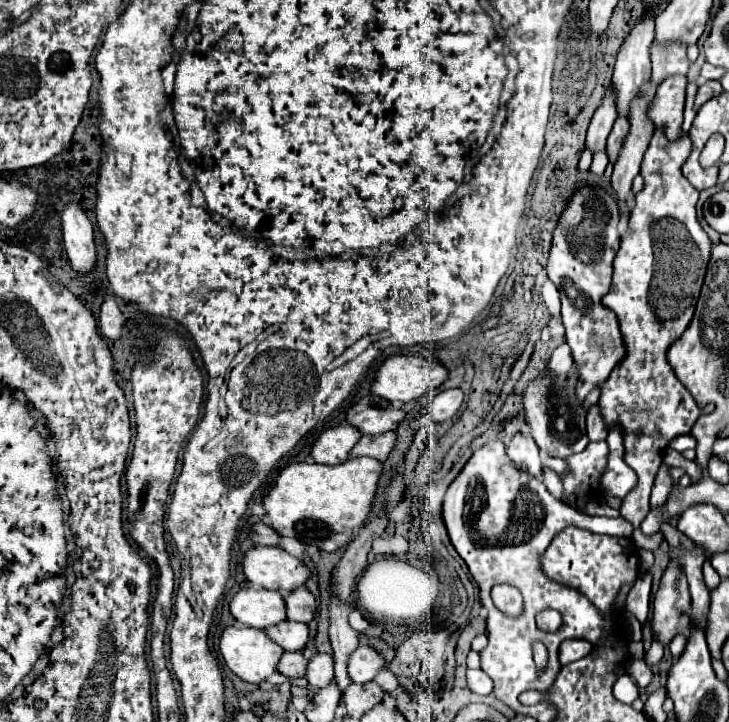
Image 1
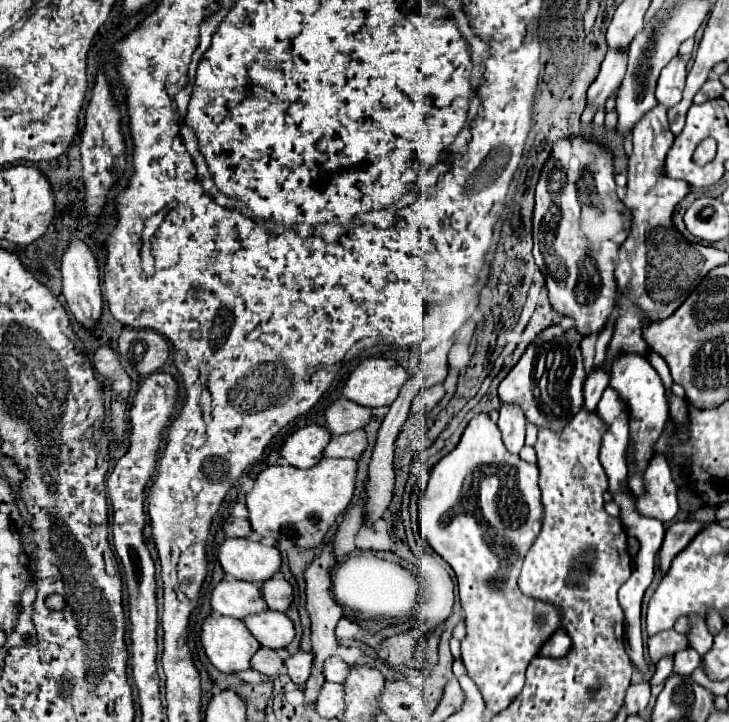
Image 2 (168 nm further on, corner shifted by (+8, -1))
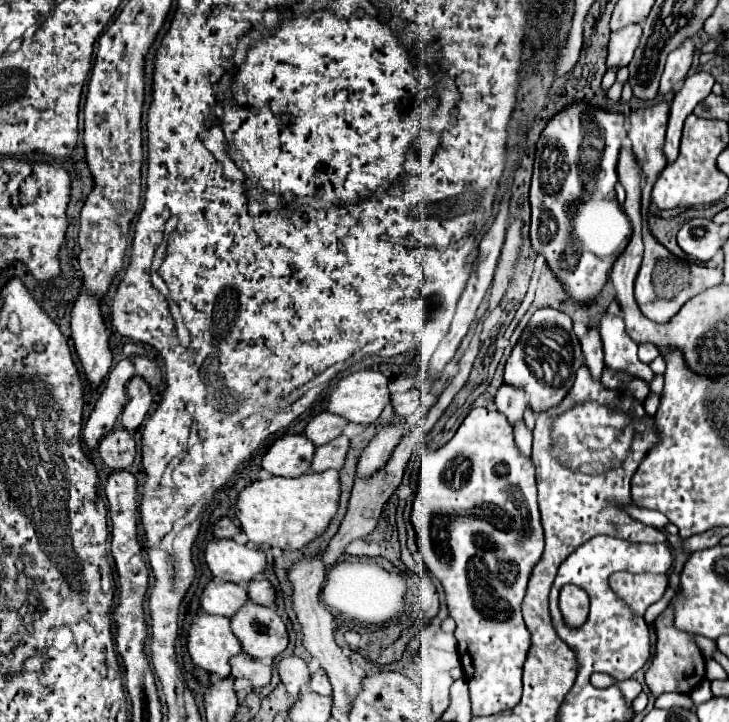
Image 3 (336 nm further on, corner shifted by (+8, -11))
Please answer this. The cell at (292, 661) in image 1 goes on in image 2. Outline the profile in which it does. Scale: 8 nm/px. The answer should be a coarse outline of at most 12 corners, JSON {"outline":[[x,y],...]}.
{"outline":[[260,647],[250,661],[262,675],[280,675],[284,661],[274,649]]}

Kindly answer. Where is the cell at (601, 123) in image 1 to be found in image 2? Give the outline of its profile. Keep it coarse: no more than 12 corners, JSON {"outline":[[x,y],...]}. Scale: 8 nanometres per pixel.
{"outline":[[608,49],[588,103],[602,109],[626,75],[626,53]]}

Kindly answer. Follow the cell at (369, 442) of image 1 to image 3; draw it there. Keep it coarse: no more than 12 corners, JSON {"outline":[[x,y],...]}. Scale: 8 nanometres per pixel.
{"outline":[[344,435],[316,447],[312,471],[342,469],[350,441]]}

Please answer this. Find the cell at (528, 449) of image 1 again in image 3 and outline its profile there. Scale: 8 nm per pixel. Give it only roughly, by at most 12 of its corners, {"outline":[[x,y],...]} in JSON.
{"outline":[[502,383],[496,407],[514,425],[526,407],[524,389]]}

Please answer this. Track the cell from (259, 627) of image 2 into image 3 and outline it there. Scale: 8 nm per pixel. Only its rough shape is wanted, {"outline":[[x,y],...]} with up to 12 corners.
{"outline":[[248,601],[230,617],[244,653],[274,659],[288,631],[274,607]]}

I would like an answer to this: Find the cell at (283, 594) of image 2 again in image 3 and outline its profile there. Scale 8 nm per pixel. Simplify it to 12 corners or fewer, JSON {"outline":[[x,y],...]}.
{"outline":[[268,579],[248,581],[248,597],[258,605],[274,603]]}

